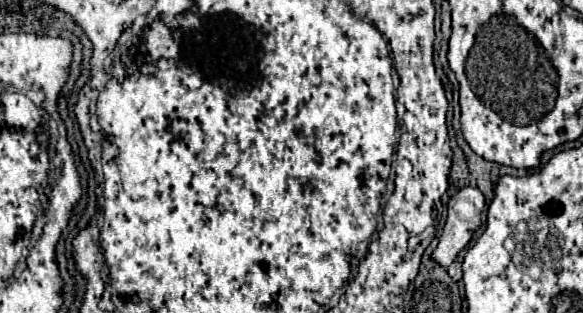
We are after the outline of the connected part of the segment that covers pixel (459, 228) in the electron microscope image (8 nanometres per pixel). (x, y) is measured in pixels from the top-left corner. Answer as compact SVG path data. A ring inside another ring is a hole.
M466 186L450 198L446 226L442 230L436 250L432 252L432 258L440 266L448 268L458 252L470 242L474 230L482 224L484 208L484 194L474 186Z

